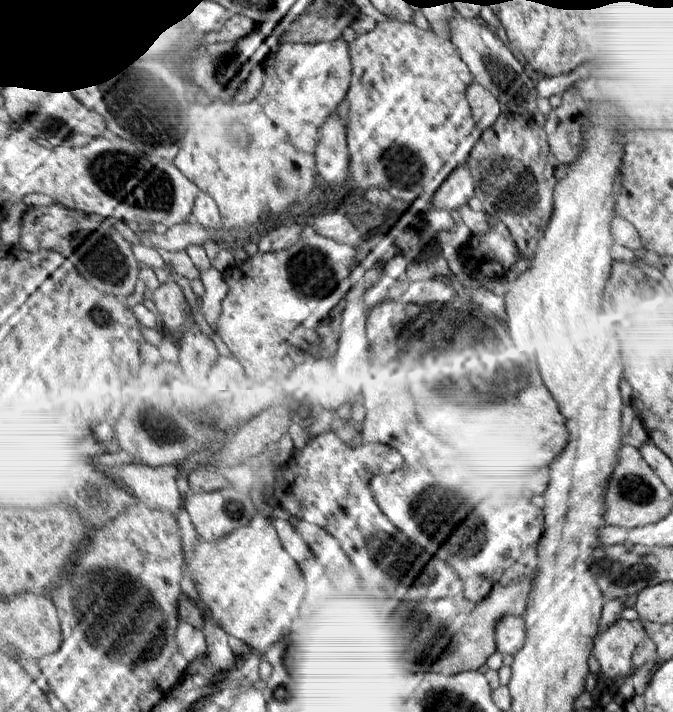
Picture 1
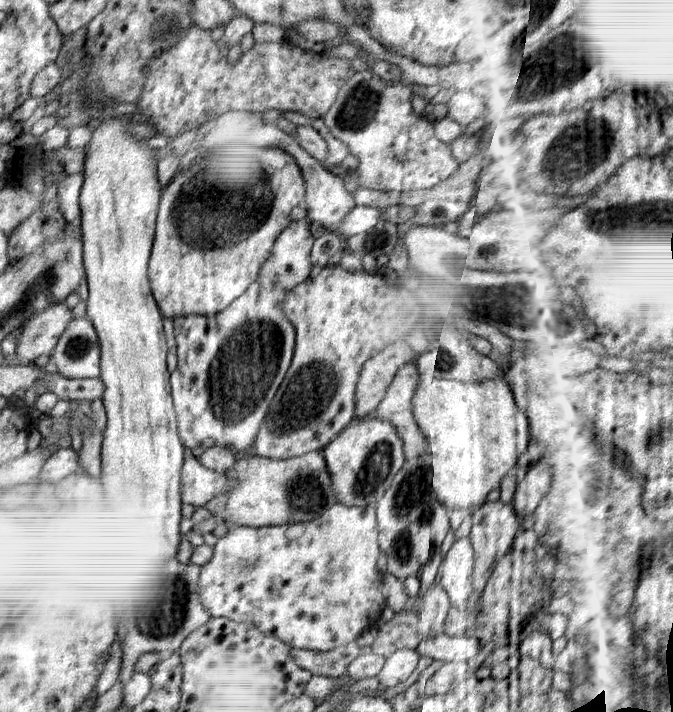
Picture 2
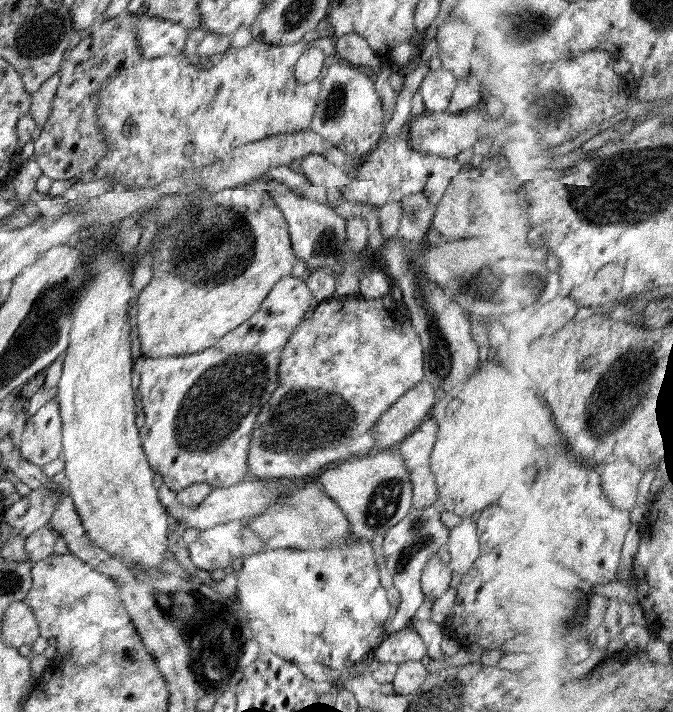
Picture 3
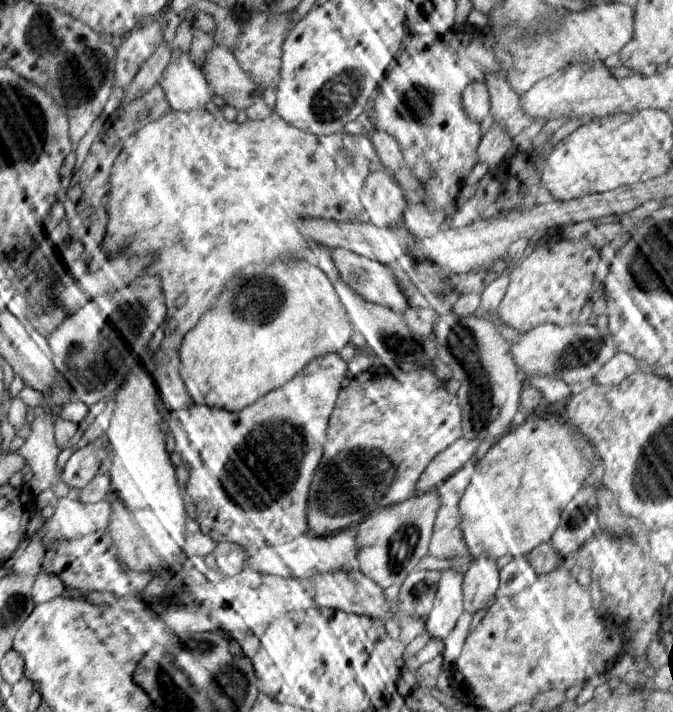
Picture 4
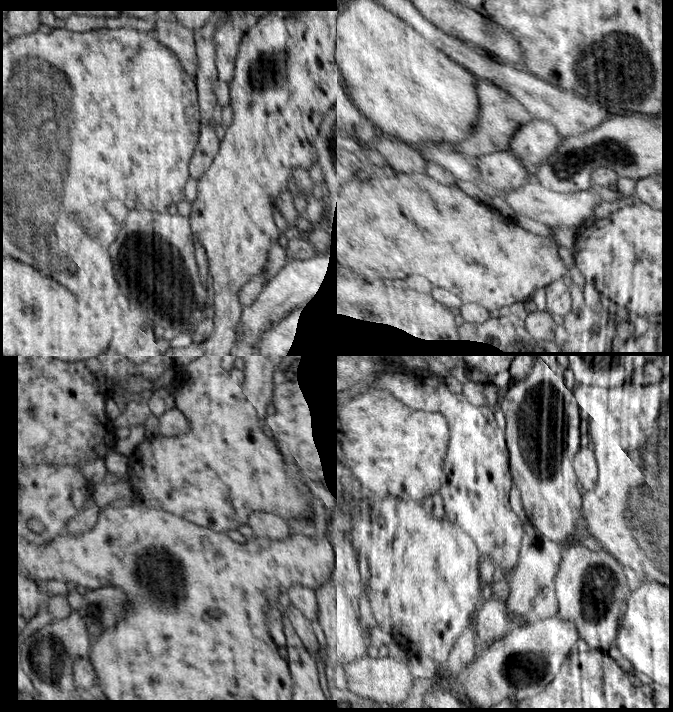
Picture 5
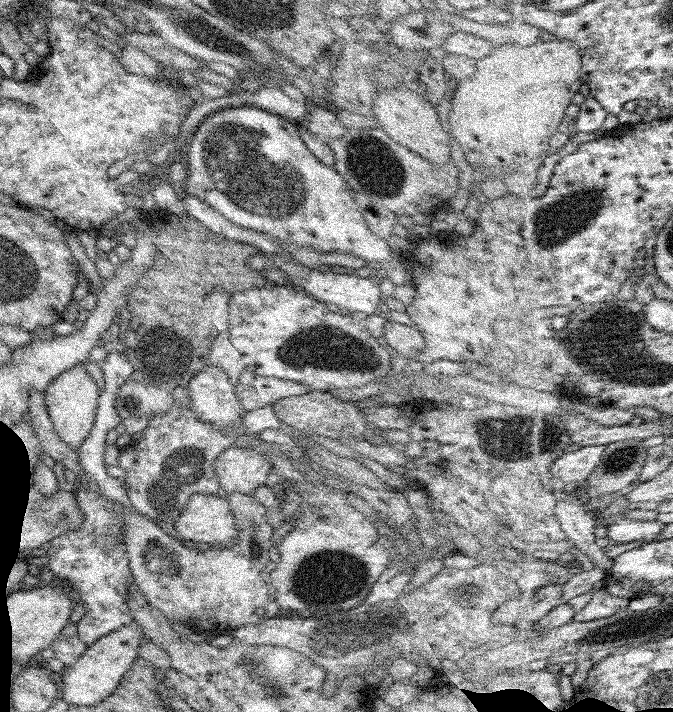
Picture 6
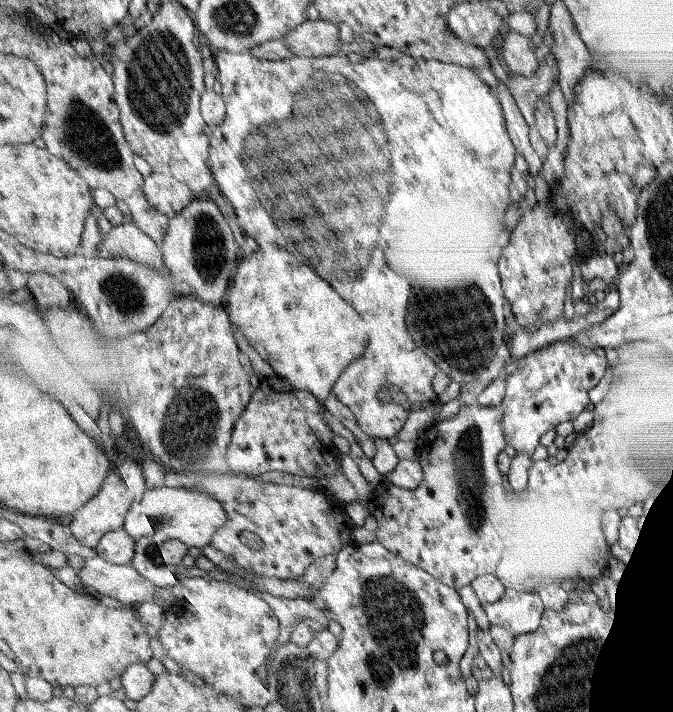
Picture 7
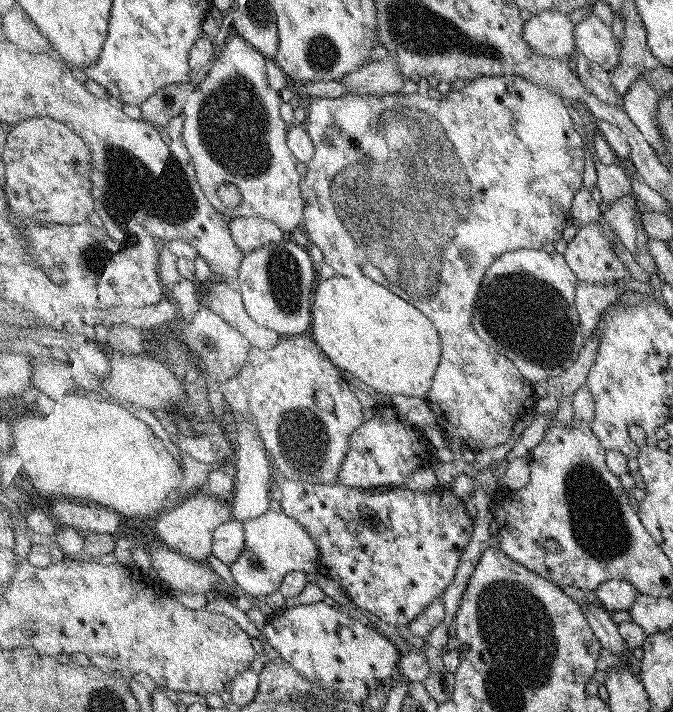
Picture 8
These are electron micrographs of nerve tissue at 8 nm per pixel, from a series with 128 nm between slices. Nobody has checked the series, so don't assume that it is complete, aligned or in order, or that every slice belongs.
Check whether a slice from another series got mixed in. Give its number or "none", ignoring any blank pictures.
6

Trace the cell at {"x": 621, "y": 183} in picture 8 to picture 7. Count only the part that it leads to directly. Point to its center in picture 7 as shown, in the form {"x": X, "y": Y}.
{"x": 519, "y": 130}

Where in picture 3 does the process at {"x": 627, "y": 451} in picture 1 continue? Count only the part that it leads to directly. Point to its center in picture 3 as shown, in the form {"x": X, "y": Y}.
{"x": 39, "y": 444}

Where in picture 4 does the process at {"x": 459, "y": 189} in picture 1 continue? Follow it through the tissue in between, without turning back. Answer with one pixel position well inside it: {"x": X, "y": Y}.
{"x": 184, "y": 87}

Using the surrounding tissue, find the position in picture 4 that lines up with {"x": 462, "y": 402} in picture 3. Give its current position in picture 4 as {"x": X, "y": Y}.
{"x": 494, "y": 461}

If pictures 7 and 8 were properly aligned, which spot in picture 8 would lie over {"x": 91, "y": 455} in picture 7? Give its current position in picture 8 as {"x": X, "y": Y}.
{"x": 183, "y": 459}

